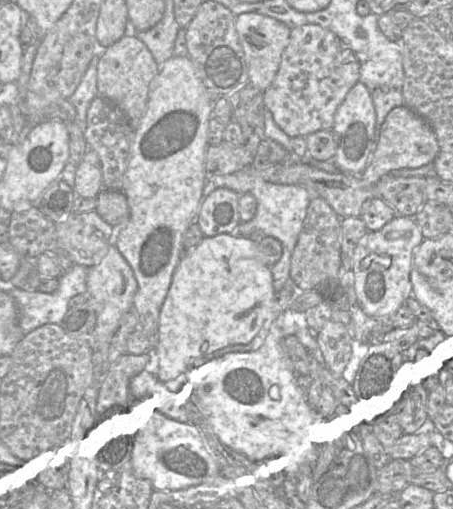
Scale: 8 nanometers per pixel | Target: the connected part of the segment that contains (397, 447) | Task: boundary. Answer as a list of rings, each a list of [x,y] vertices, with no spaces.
[[[428,417],[415,432],[406,433],[403,431],[391,445],[384,445],[385,453],[392,459],[411,459],[431,445],[430,432],[433,429],[436,427]]]

